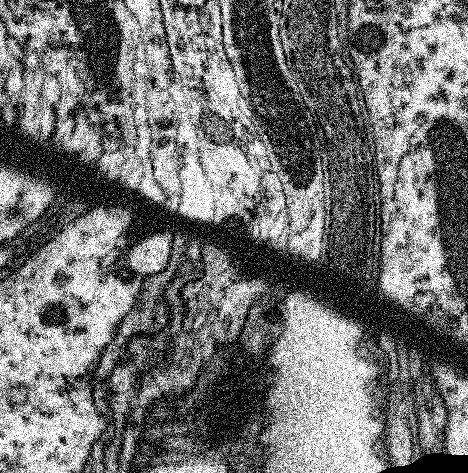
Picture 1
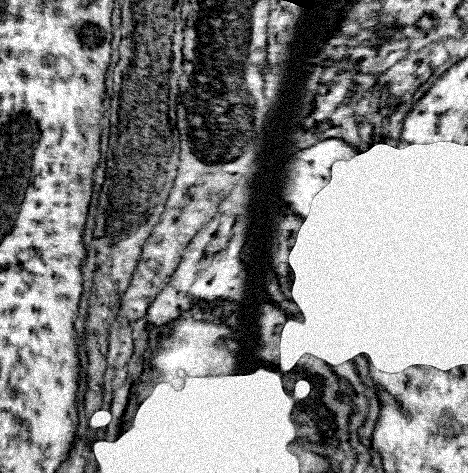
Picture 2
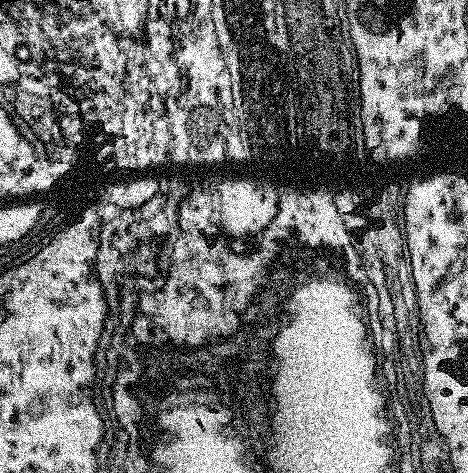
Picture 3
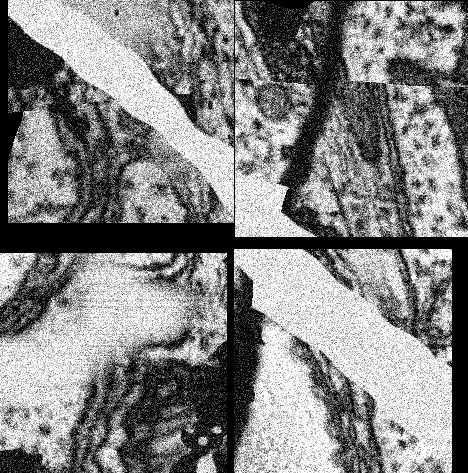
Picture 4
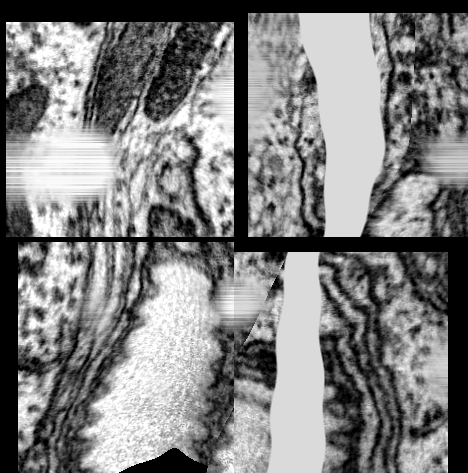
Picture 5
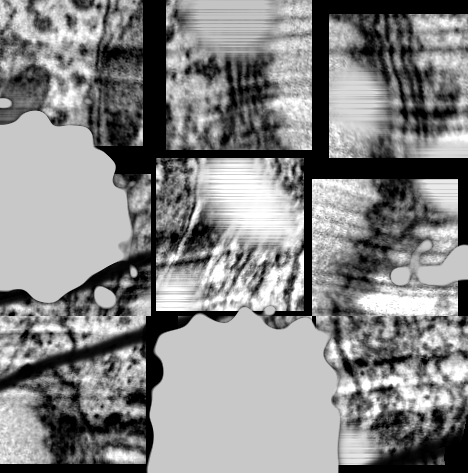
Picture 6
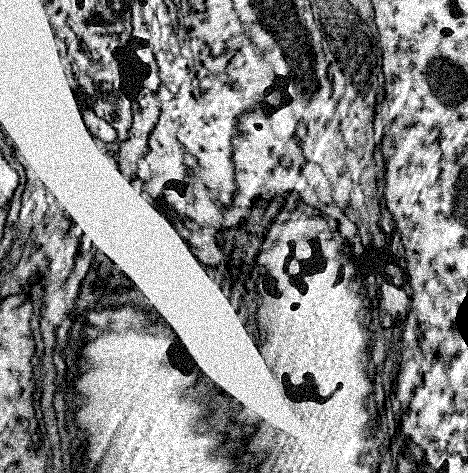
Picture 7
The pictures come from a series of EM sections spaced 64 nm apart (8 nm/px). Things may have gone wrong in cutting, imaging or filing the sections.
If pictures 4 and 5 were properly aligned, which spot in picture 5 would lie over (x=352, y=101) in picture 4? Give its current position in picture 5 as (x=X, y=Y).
(x=113, y=116)

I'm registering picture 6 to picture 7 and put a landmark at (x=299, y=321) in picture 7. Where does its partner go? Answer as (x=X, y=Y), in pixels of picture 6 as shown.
(x=336, y=195)

